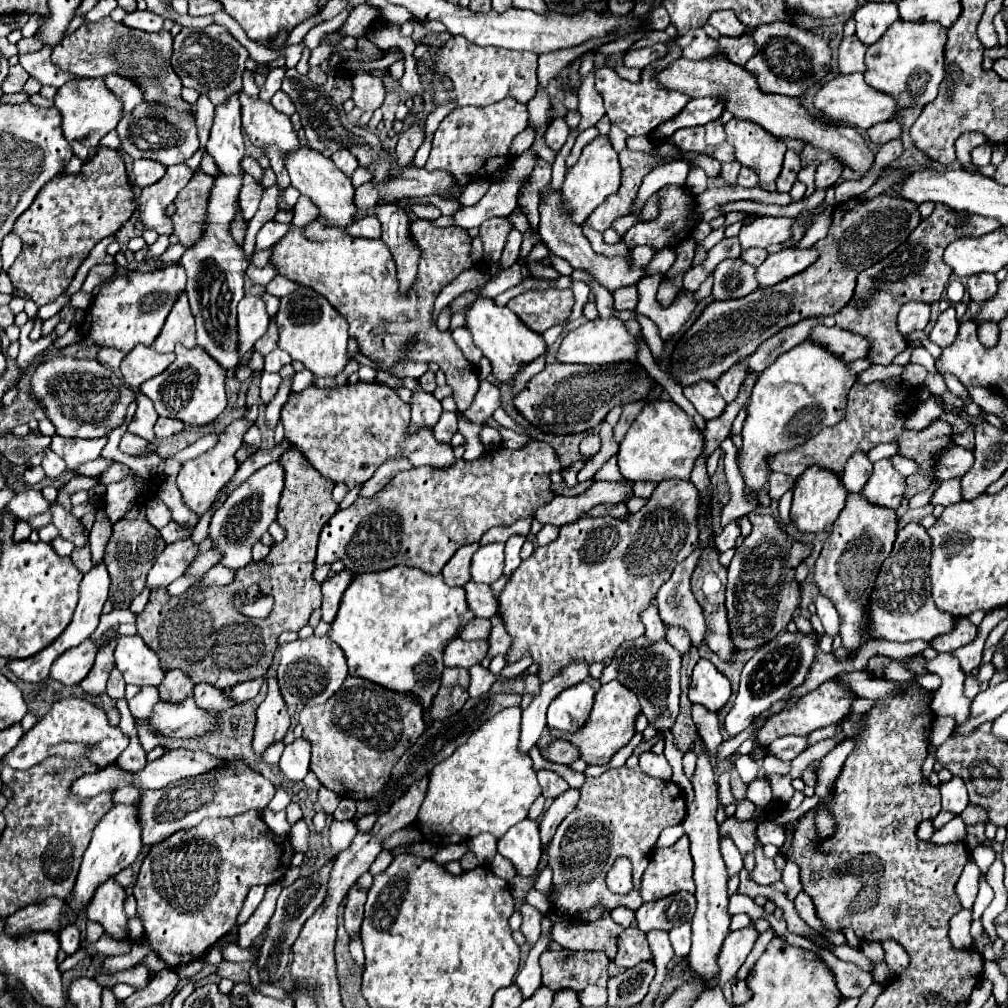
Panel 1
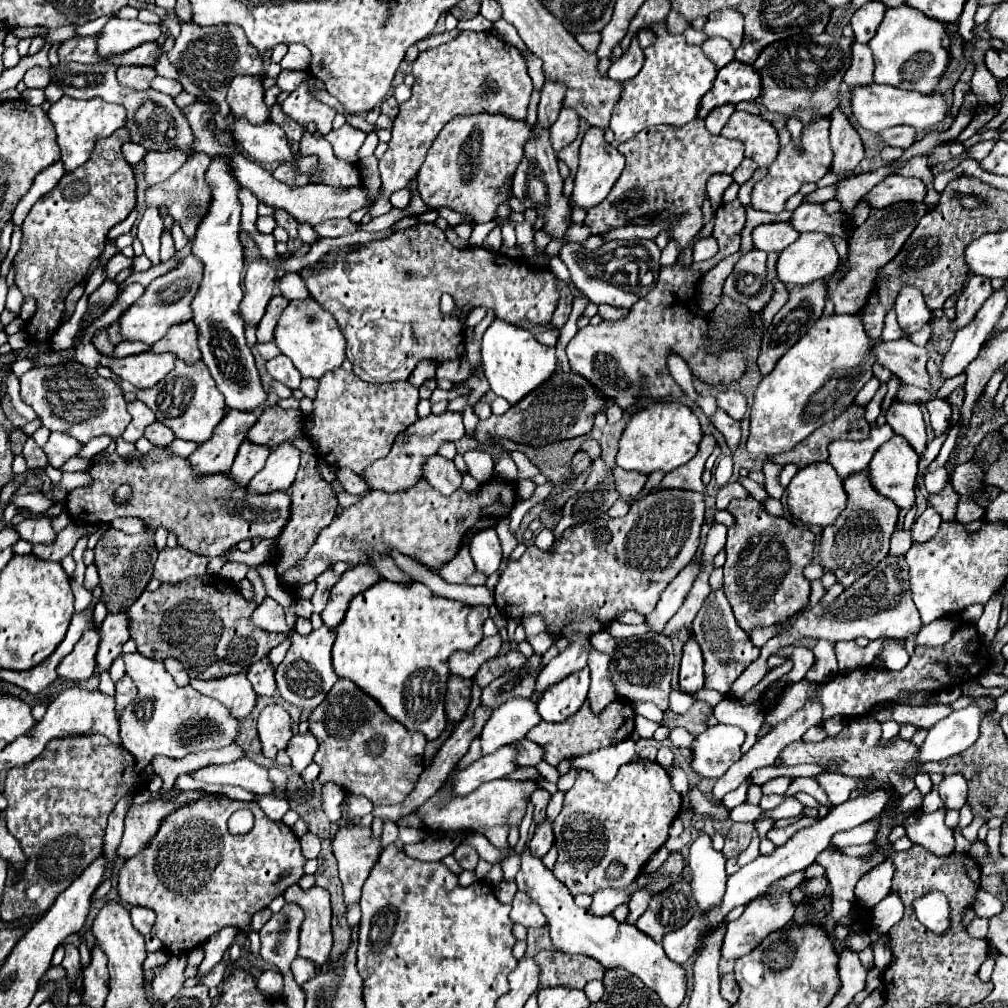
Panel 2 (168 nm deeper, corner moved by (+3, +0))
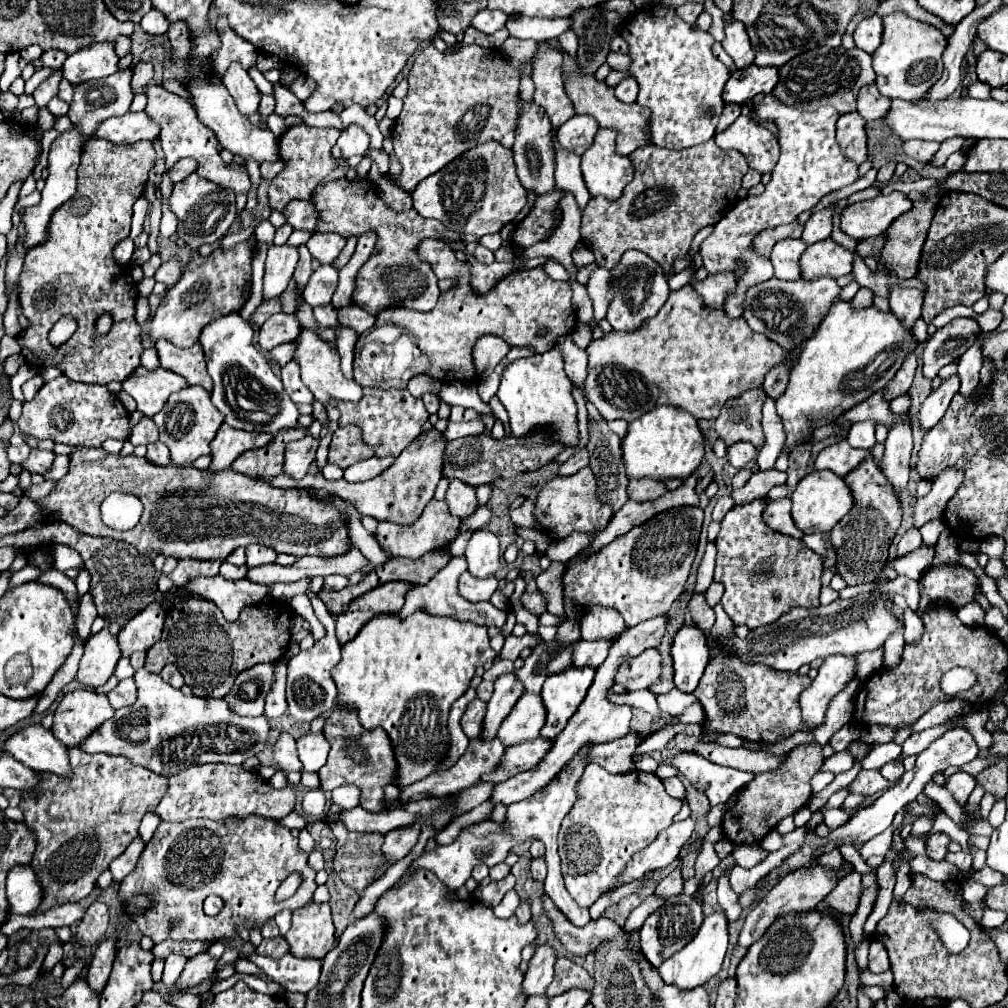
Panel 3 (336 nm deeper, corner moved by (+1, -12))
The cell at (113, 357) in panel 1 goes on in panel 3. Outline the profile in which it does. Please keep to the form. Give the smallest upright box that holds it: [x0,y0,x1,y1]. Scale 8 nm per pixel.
[142,348,160,370]

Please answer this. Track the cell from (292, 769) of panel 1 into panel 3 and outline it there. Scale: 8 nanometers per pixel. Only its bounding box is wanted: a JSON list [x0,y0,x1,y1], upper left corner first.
[298,732,330,772]

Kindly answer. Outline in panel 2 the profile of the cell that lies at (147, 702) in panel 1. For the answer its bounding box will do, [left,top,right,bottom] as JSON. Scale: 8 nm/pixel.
[116,676,138,712]

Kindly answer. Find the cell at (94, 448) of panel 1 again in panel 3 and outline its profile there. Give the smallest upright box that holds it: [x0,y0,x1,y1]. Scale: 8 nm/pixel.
[20,448,54,474]

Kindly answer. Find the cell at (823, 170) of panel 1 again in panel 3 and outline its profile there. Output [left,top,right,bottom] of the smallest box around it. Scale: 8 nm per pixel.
[838,111,868,164]

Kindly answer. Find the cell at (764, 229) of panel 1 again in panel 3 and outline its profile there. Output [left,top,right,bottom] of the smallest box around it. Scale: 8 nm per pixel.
[770,240,806,280]

